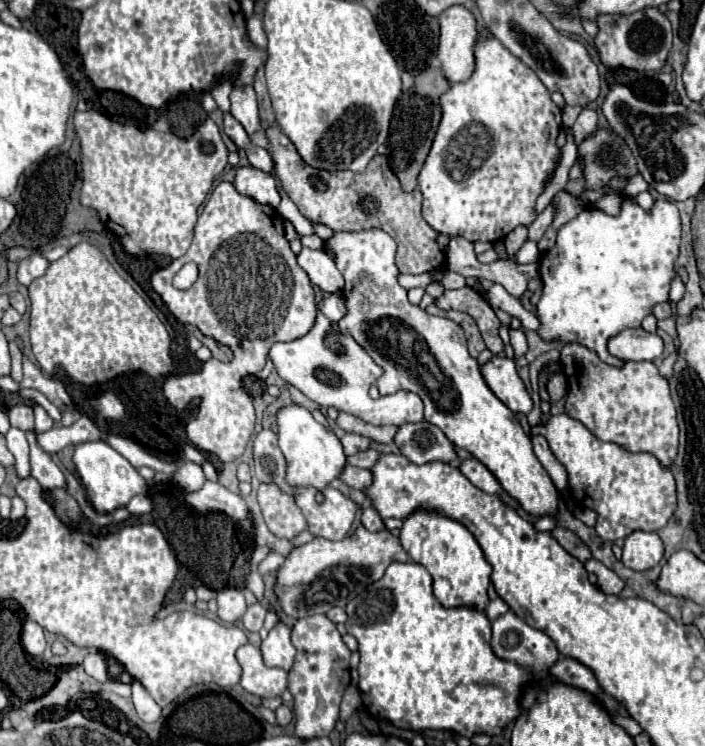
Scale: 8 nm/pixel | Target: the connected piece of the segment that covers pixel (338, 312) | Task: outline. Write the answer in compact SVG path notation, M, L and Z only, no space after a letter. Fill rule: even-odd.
M340 292L330 294L326 298L322 298L322 302L318 302L318 310L320 314L324 314L330 322L336 322L342 318L344 314L344 298Z

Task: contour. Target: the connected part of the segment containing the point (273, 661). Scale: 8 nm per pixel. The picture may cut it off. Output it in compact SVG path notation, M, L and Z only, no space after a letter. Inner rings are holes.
M278 622L268 638L262 642L262 656L266 666L276 666L282 670L290 670L296 658L296 648L290 642L290 628L284 622Z

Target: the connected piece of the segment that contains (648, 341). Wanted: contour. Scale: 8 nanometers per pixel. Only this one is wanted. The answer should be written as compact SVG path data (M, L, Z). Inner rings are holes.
M636 328L624 330L612 338L612 342L608 342L608 350L624 360L656 360L664 352L664 342L660 336Z

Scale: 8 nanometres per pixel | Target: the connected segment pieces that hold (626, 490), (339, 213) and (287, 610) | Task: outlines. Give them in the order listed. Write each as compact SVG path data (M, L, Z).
M568 414L552 416L532 434L546 436L552 454L568 472L568 488L576 502L598 514L596 534L604 540L626 538L632 530L660 530L676 510L676 482L668 468L648 452L630 452L620 444L602 442Z
M274 124L266 128L266 138L270 142L270 154L274 160L274 174L280 180L282 190L298 206L304 218L310 222L326 224L336 230L368 230L372 226L388 232L396 244L396 266L402 274L422 274L428 270L438 270L446 264L446 254L438 248L434 232L422 218L422 198L414 190L406 194L400 188L398 178L392 174L386 156L374 156L366 172L356 174L350 170L328 172L316 170L300 158L290 138Z
M358 526L358 532L346 536L344 540L332 542L326 538L314 538L298 548L294 548L284 564L276 572L276 598L284 614L298 620L304 616L326 614L334 606L346 606L354 596L358 596L366 586L382 578L388 562L406 562L408 552L402 548L400 540L388 530L368 532Z

